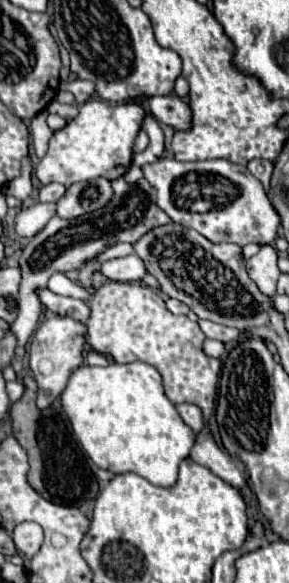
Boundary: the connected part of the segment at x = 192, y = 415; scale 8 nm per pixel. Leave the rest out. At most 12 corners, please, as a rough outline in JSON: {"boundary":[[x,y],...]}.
{"boundary":[[179,403],[183,421],[199,433],[205,427],[203,413],[197,405]]}

